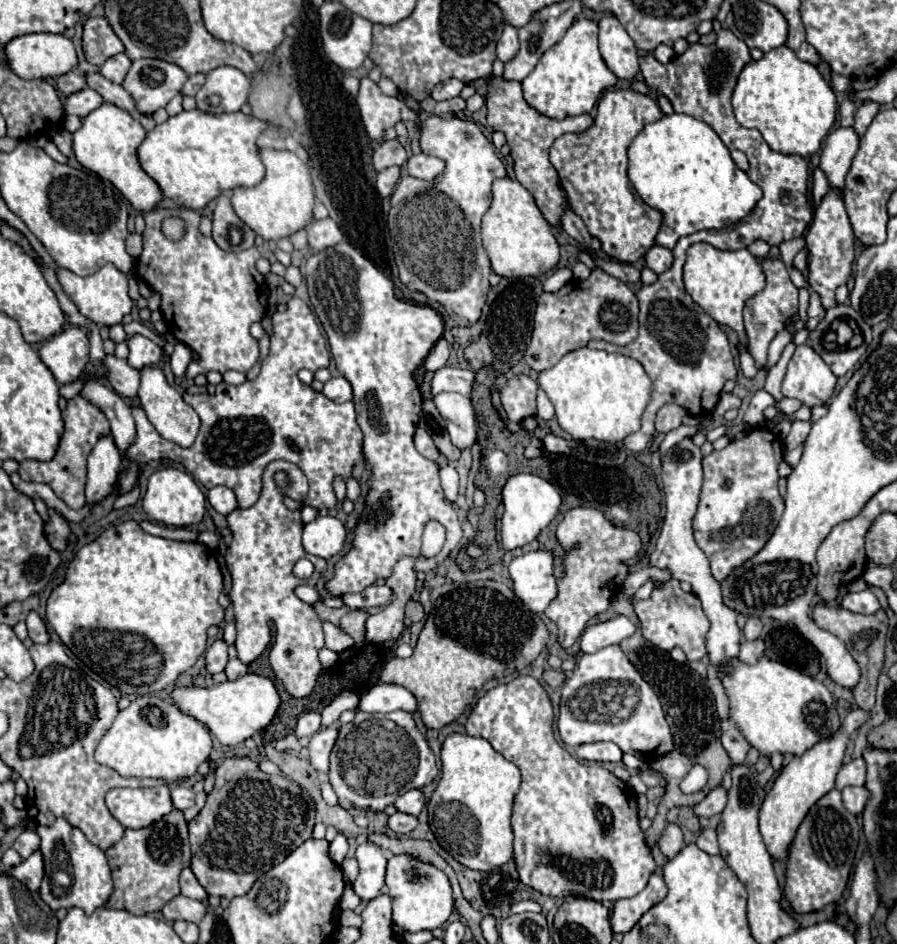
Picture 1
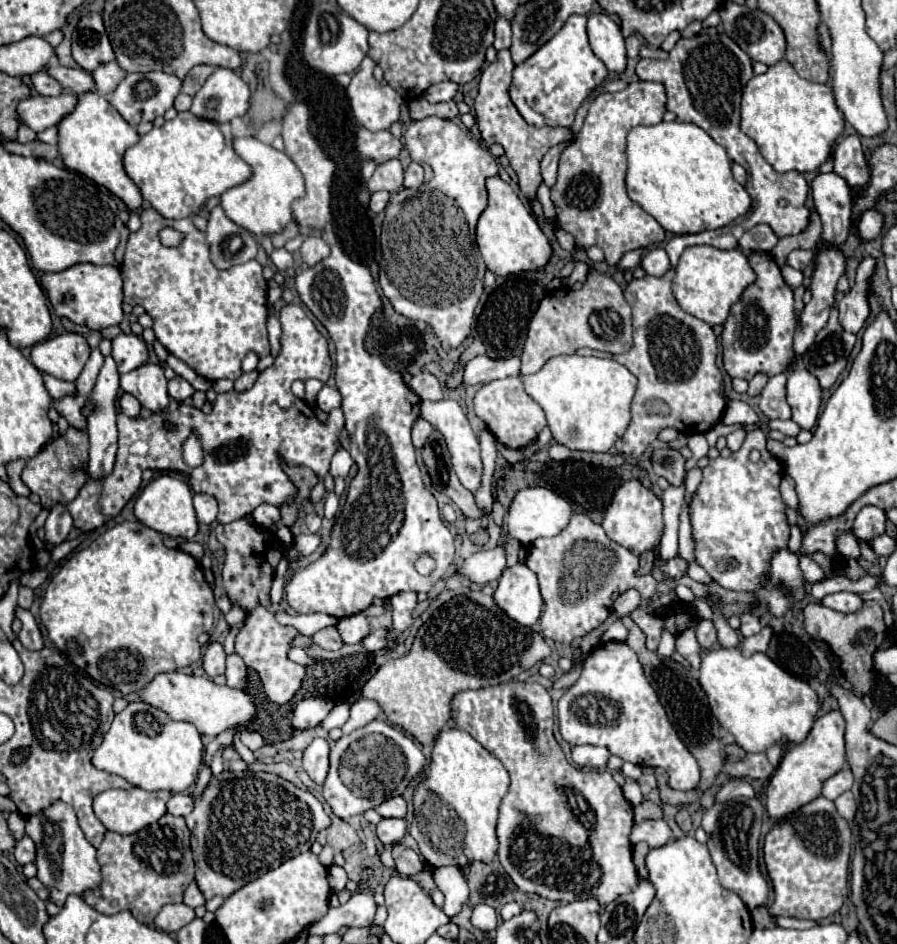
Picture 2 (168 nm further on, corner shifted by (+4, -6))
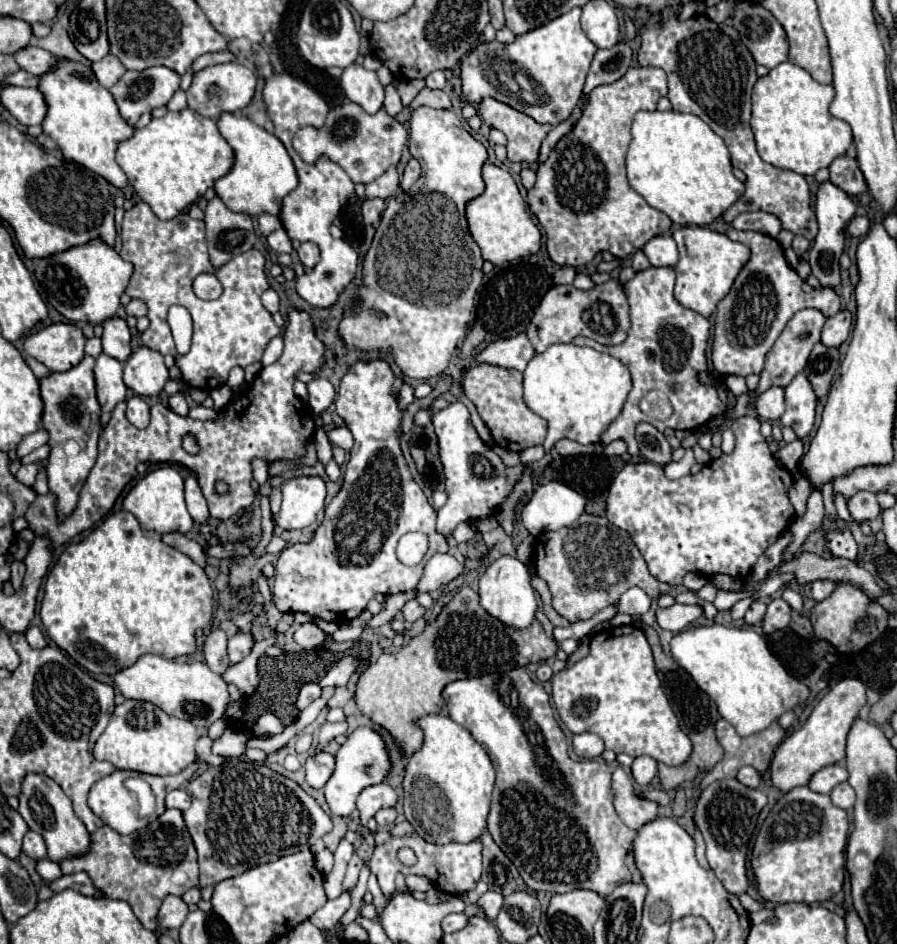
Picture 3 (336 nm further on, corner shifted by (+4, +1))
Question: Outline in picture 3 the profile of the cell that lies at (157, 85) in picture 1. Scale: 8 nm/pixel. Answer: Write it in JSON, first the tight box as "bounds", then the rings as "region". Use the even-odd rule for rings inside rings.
{"bounds":[109,67,181,127],"region":[[[149,67],[143,71],[125,71],[125,75],[109,89],[117,101],[121,117],[135,127],[143,113],[167,105],[179,89],[181,77],[169,67]]]}

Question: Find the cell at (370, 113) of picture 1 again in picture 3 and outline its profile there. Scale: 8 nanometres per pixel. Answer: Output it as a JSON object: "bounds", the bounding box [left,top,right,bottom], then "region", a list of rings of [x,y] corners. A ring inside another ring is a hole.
{"bounds":[339,63,383,115],"region":[[[353,63],[347,69],[343,69],[339,85],[345,97],[359,103],[371,115],[383,105],[383,85],[379,83],[375,71],[365,69],[361,63]]]}

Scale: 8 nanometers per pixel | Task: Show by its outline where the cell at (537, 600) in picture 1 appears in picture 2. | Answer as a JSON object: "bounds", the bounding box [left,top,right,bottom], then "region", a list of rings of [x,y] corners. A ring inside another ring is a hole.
{"bounds":[493,562,543,626],"region":[[[519,562],[511,568],[505,568],[493,598],[507,612],[507,616],[521,626],[533,626],[541,616],[543,600],[539,580],[527,564]]]}

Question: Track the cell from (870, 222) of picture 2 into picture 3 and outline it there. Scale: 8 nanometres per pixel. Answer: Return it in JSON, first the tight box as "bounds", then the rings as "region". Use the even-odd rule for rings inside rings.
{"bounds":[847,217,871,237],"region":[[[853,217],[849,221],[849,225],[847,225],[847,233],[851,237],[861,237],[861,235],[865,235],[869,231],[869,225],[871,225],[871,221],[867,217]]]}

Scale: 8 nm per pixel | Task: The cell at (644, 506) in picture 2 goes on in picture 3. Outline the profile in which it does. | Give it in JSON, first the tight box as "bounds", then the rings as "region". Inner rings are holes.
{"bounds":[607,417,795,585],"region":[[[741,417],[731,429],[737,433],[735,451],[707,463],[697,475],[667,479],[657,463],[641,461],[625,465],[609,489],[607,519],[635,539],[659,581],[681,585],[689,571],[707,579],[717,573],[745,579],[765,549],[787,531],[787,519],[789,525],[793,521],[795,509],[787,497],[787,477],[793,475],[777,467],[759,433],[759,419]]]}

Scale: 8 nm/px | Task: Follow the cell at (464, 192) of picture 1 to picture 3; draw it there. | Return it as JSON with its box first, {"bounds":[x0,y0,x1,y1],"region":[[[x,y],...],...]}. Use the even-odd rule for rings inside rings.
{"bounds":[337,107,487,379],"region":[[[419,107],[411,113],[409,121],[409,151],[421,163],[421,177],[409,193],[401,191],[395,197],[439,193],[447,201],[443,201],[443,197],[387,201],[383,219],[389,223],[379,223],[371,247],[363,257],[363,283],[357,289],[359,307],[343,313],[337,331],[347,349],[379,353],[389,351],[389,359],[393,359],[405,377],[429,379],[447,369],[451,355],[457,351],[461,339],[465,339],[467,323],[472,320],[475,309],[475,293],[483,279],[483,259],[467,229],[465,205],[485,189],[481,167],[487,161],[487,149],[465,131],[461,119],[453,111]]]}

